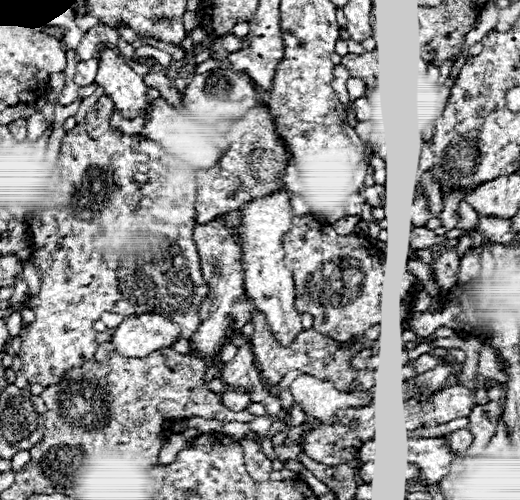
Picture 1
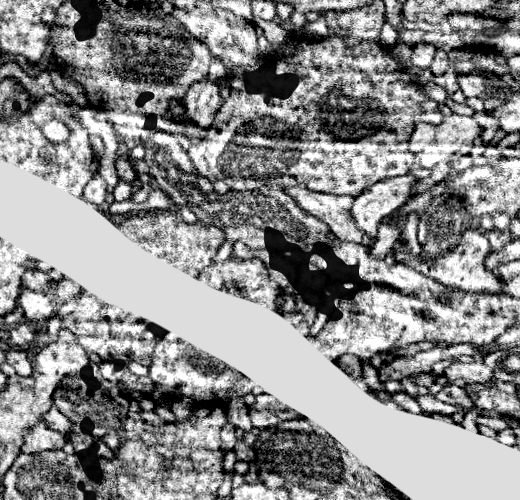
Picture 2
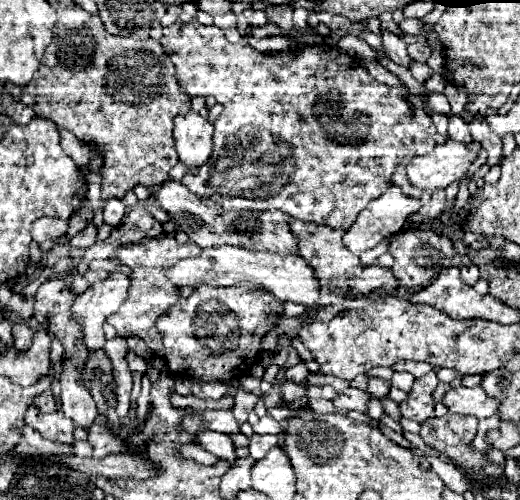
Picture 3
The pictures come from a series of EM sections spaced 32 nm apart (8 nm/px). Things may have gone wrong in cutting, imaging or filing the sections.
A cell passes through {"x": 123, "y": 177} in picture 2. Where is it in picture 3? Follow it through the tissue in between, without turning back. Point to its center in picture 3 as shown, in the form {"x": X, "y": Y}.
{"x": 115, "y": 211}

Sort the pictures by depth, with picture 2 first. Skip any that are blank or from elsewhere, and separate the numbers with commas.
2, 3, 1

